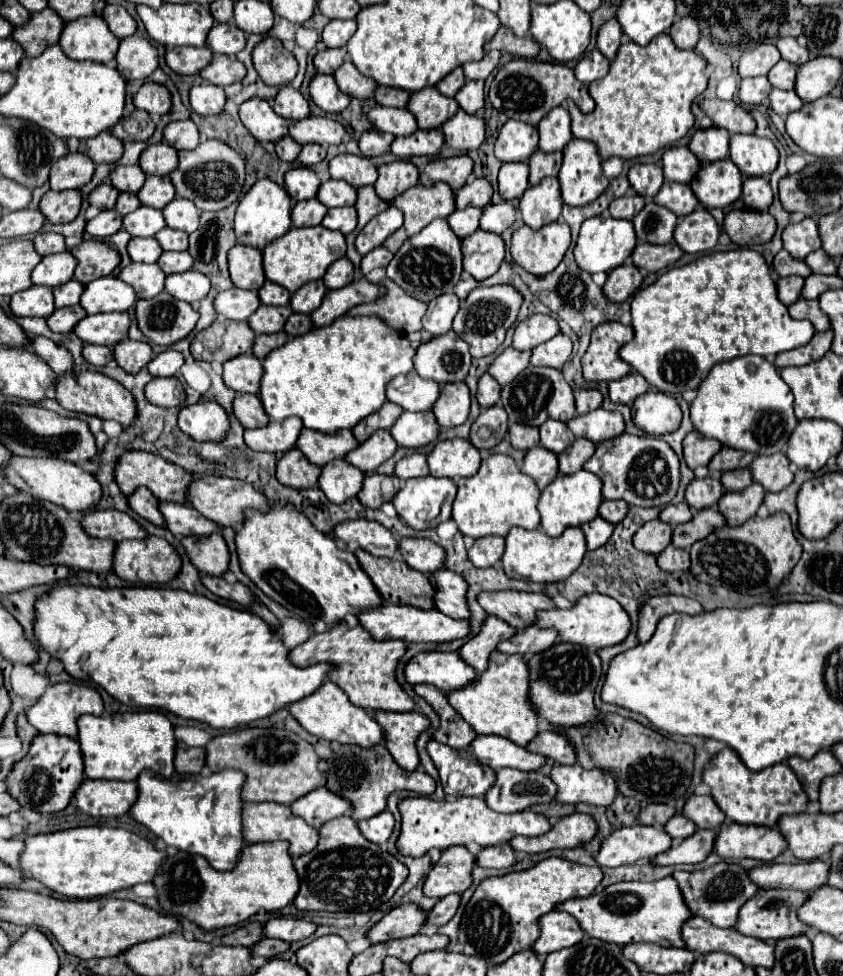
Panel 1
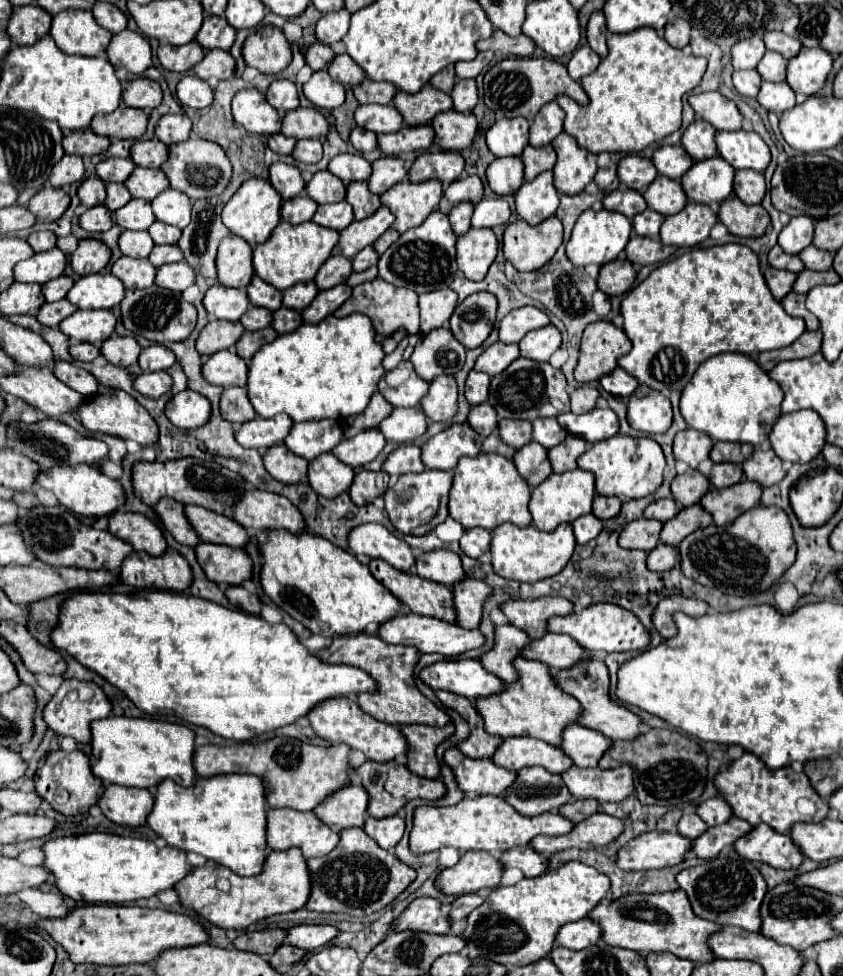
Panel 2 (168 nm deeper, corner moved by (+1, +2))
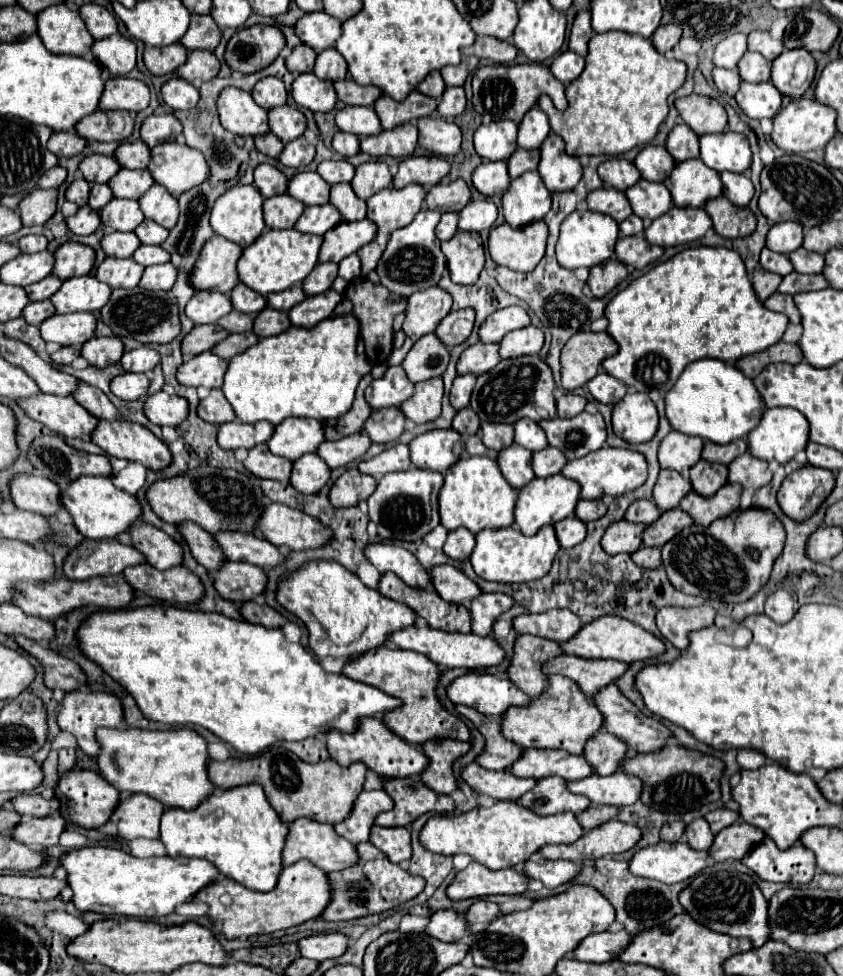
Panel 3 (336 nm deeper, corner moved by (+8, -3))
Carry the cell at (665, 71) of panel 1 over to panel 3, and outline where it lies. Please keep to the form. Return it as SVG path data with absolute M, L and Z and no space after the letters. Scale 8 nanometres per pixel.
M604 32L590 38L582 76L566 86L568 108L564 112L556 110L548 96L540 96L536 106L548 114L552 132L566 142L566 154L616 156L654 140L658 126L668 116L666 98L684 84L684 78L686 64L668 60L650 40Z

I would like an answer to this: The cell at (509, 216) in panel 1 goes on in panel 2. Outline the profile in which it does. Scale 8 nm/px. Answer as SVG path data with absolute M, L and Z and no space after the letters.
M483 199L475 205L475 213L471 219L471 227L487 227L493 229L501 223L507 223L511 217L509 203L505 199Z

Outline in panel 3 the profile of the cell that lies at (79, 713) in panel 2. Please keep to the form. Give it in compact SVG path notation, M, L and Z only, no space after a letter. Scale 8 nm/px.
M68 692L64 698L64 706L58 712L58 726L64 732L70 732L72 736L76 736L78 746L88 754L88 756L98 756L100 752L100 744L96 740L96 730L100 726L108 726L108 728L122 728L124 726L124 710L122 710L122 702L106 692Z

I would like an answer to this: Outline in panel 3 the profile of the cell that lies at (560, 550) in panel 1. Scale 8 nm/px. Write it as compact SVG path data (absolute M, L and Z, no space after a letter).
M542 526L534 536L524 536L516 528L482 530L476 534L476 546L470 554L470 562L474 572L484 580L506 582L506 584L530 582L548 574L558 550L560 544L556 540L552 526Z

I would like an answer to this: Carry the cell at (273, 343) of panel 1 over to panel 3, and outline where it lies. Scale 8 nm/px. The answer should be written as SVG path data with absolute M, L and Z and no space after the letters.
M228 334L224 340L220 340L220 342L212 348L212 352L214 352L216 356L224 358L224 360L230 360L230 358L236 356L238 352L244 352L246 348L248 348L248 344L246 344L244 334Z

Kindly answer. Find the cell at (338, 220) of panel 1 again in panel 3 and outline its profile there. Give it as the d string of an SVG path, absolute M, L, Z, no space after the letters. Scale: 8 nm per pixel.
M322 204L322 206L306 206L304 214L296 222L296 230L306 232L306 234L326 234L330 228L342 222L342 216L332 204Z

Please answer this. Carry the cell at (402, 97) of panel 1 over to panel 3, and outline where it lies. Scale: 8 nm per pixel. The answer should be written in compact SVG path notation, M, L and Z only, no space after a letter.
M352 78L336 80L334 90L336 90L338 100L352 106L372 106L376 102L376 96L382 94L376 86L360 86Z

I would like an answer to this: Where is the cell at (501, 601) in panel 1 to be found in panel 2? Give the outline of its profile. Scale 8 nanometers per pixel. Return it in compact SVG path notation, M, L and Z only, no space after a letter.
M539 597L539 599L511 599L501 605L509 623L525 631L531 639L541 639L547 633L547 619L553 615L567 615L573 611L573 603L563 597Z

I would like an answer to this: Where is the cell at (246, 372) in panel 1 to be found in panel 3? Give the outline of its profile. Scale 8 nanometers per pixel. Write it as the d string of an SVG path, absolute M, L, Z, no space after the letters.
M204 352L190 358L188 362L182 362L176 372L176 378L184 386L192 386L192 388L204 386L212 390L212 388L220 388L226 368L228 368L226 360L220 360L212 352Z

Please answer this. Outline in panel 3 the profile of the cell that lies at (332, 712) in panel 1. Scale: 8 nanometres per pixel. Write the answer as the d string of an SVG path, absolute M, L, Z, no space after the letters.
M380 718L364 720L364 728L356 732L356 736L340 736L340 732L328 732L328 752L340 766L350 766L354 762L364 762L378 776L386 778L410 778L418 776L428 768L428 756L418 746L408 744L400 736L396 736Z

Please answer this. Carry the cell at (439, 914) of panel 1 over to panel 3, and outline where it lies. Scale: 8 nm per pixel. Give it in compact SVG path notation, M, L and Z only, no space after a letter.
M478 900L466 914L466 920L473 933L486 932L490 922L494 918L498 918L500 914L500 908L498 904L494 902L488 902L488 900Z

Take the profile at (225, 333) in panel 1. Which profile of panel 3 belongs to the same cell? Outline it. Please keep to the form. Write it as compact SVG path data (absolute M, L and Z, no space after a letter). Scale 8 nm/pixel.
M206 324L206 326L194 326L192 332L188 332L182 340L182 354L186 358L208 352L214 348L214 344L218 344L220 340L224 340L228 334L224 332L224 328L220 328L218 324Z

